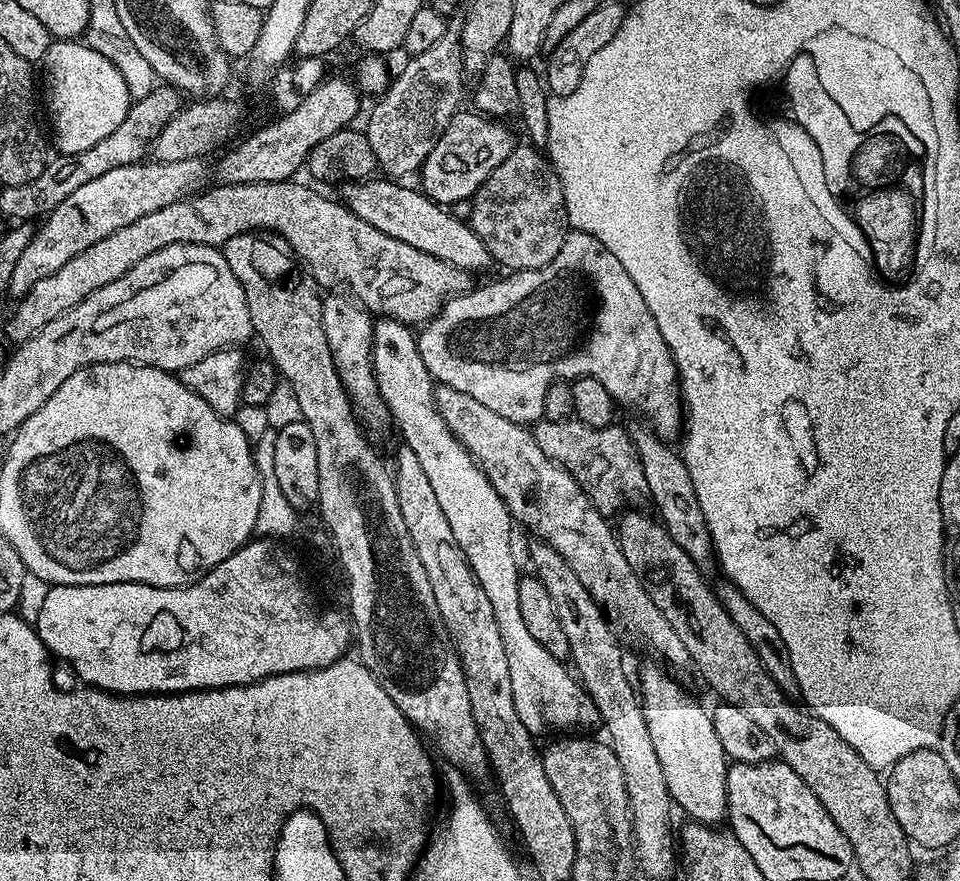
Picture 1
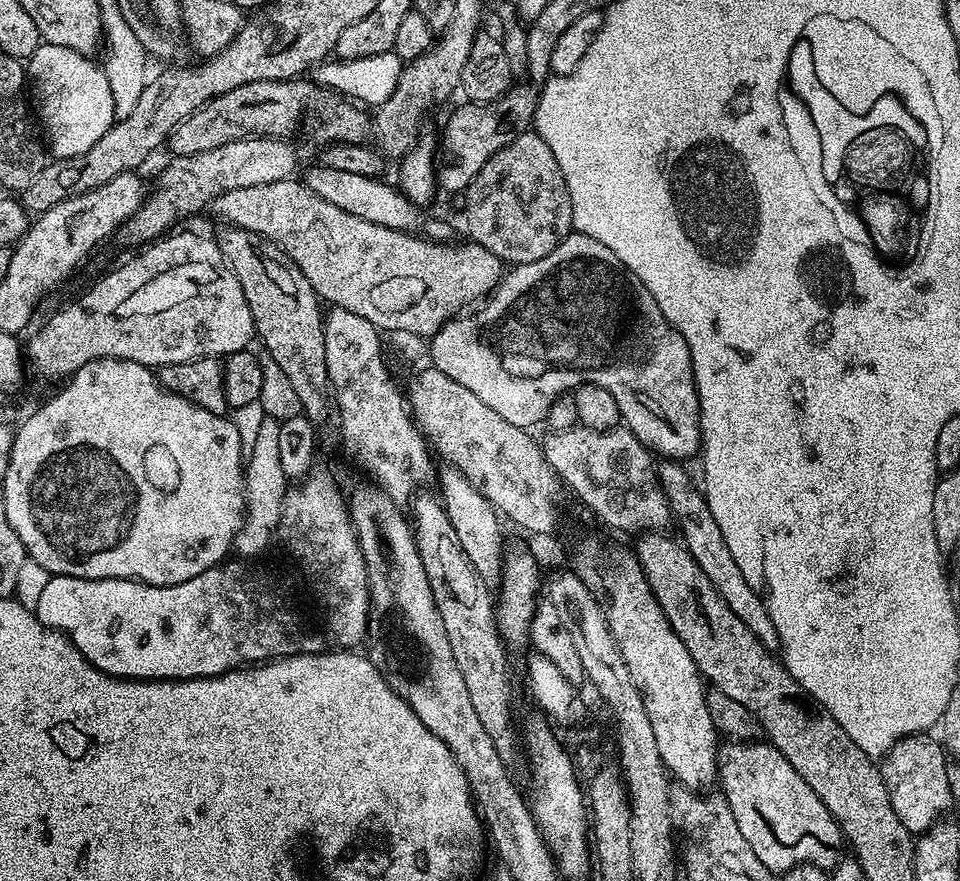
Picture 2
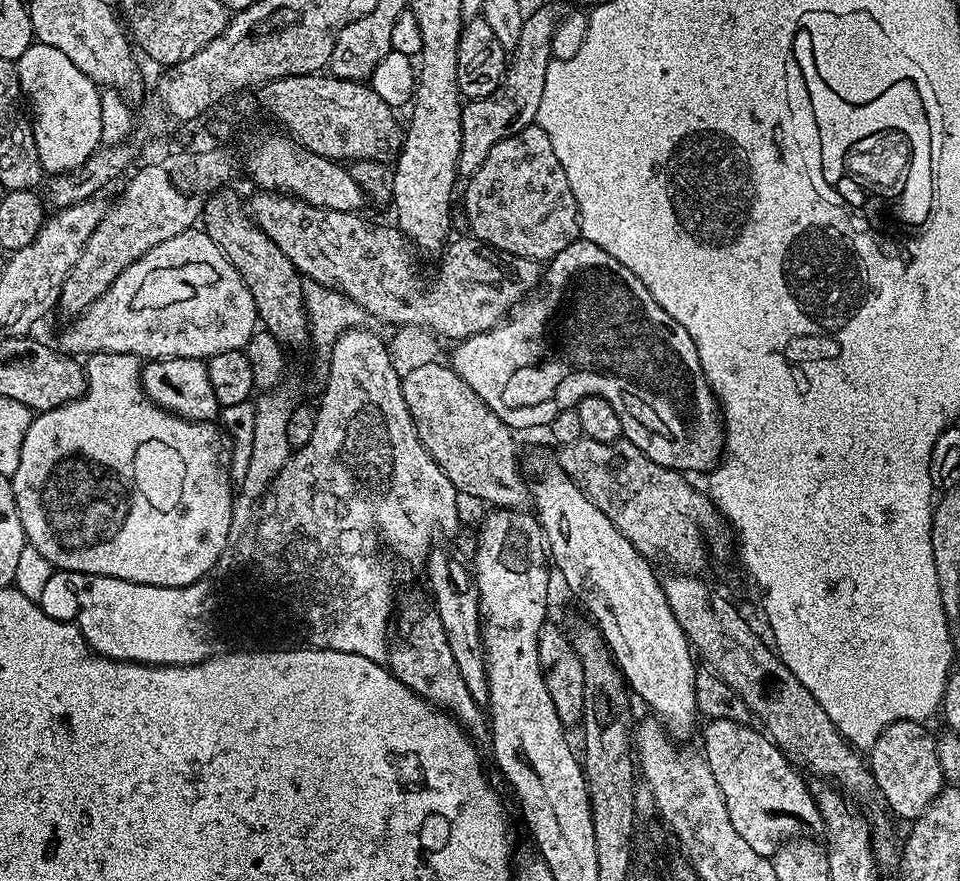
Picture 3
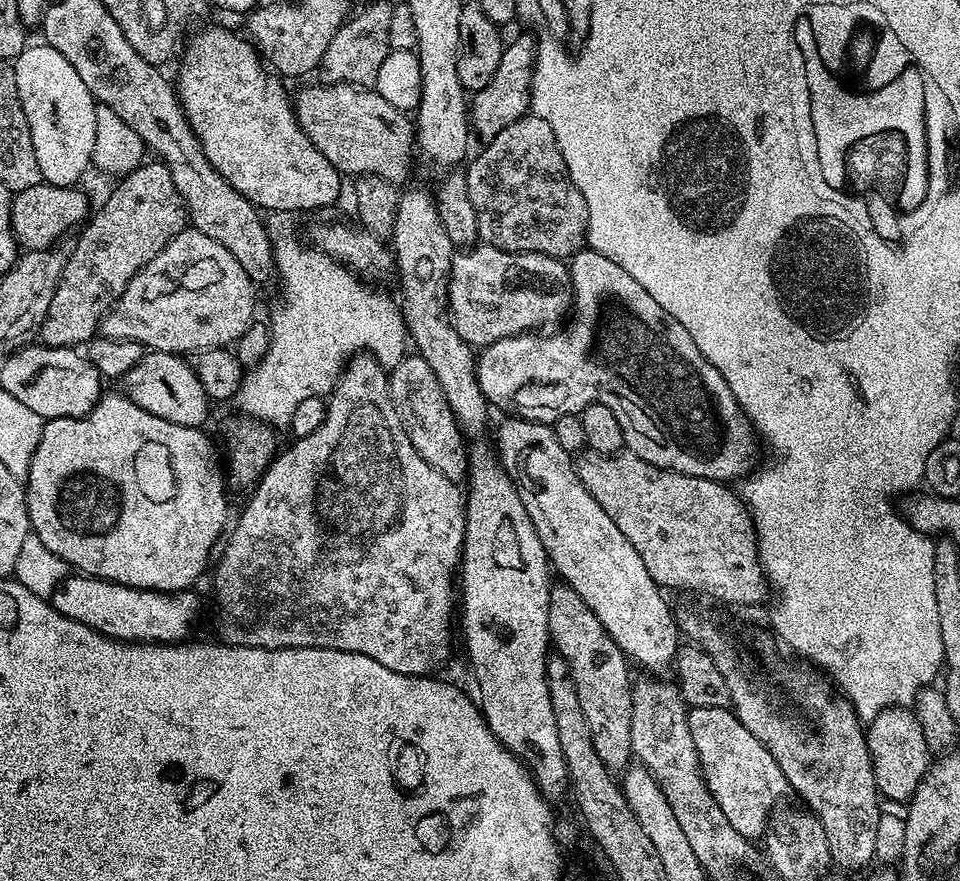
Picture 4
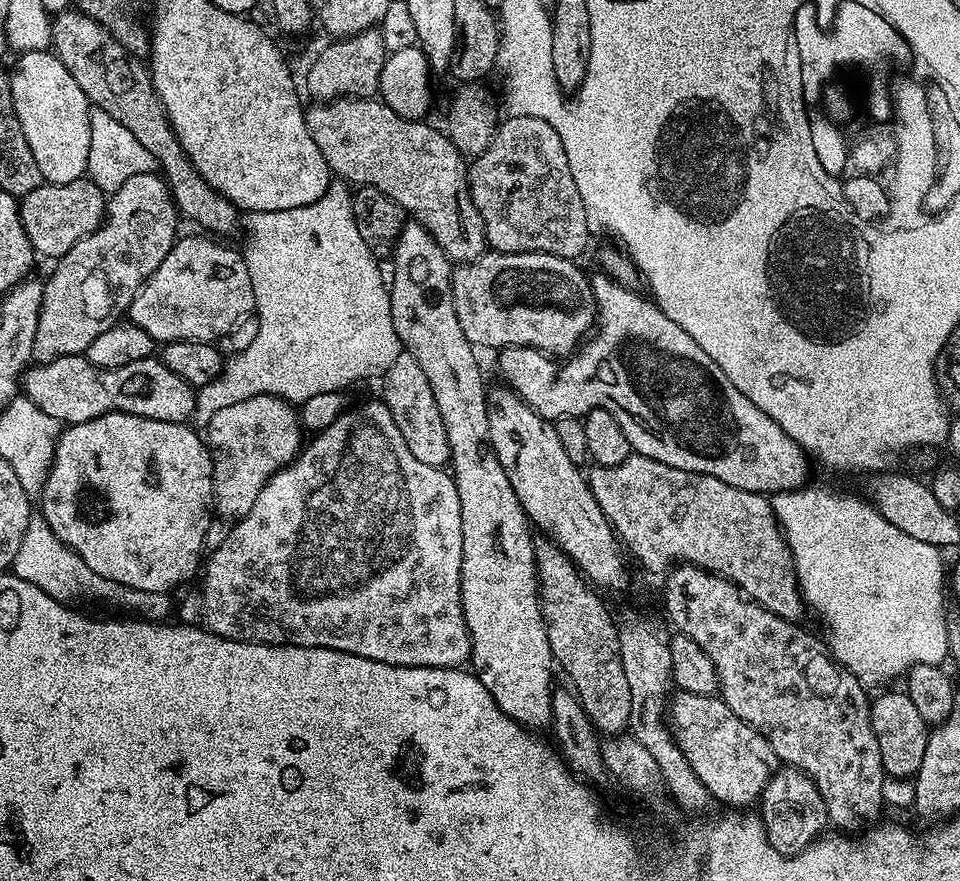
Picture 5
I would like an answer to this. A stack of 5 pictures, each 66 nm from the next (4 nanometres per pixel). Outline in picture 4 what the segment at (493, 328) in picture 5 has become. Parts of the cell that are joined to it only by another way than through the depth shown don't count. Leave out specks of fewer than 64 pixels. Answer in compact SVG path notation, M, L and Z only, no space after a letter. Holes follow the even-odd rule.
M483 242L453 255L448 315L467 344L487 346L502 338L559 325L569 315L571 306L572 281L563 260L533 252L507 252Z

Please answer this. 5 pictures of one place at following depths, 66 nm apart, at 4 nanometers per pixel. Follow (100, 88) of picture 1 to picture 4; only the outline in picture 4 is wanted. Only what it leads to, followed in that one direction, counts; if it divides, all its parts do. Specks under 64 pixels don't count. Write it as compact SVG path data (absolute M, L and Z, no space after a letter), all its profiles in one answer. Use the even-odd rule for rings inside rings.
M43 42L29 43L22 49L12 69L20 105L30 126L30 142L34 142L34 158L38 158L41 181L63 188L79 185L80 175L90 168L94 154L96 99L86 90L74 66L70 66L58 50Z

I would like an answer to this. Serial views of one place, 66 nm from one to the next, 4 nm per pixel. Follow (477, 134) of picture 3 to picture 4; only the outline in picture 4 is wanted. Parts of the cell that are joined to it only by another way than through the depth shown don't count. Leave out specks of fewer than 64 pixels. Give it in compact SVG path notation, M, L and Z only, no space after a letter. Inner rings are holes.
M516 36L504 45L502 62L498 62L498 70L494 70L494 78L490 78L487 86L474 93L470 100L470 128L473 133L487 142L510 122L518 122L518 118L529 115L532 103L532 69L536 66L536 46L533 37Z

